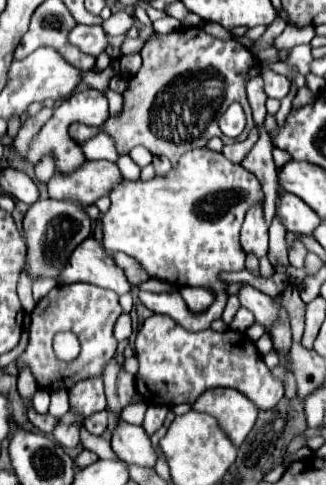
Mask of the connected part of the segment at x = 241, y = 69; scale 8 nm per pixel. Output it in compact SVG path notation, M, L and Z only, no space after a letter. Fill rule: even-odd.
M178 29L178 33L168 35L156 33L146 41L140 55L142 67L128 83L128 91L124 93L124 111L110 117L100 127L74 123L70 127L70 137L78 145L98 133L108 133L120 155L130 153L136 145L142 145L152 155L166 155L176 167L180 155L196 147L206 147L206 141L212 137L232 143L232 139L218 127L220 115L232 101L238 101L246 113L246 129L242 131L242 137L248 137L254 127L254 119L246 99L246 79L260 69L254 55L206 55L206 33L194 33L194 29Z

